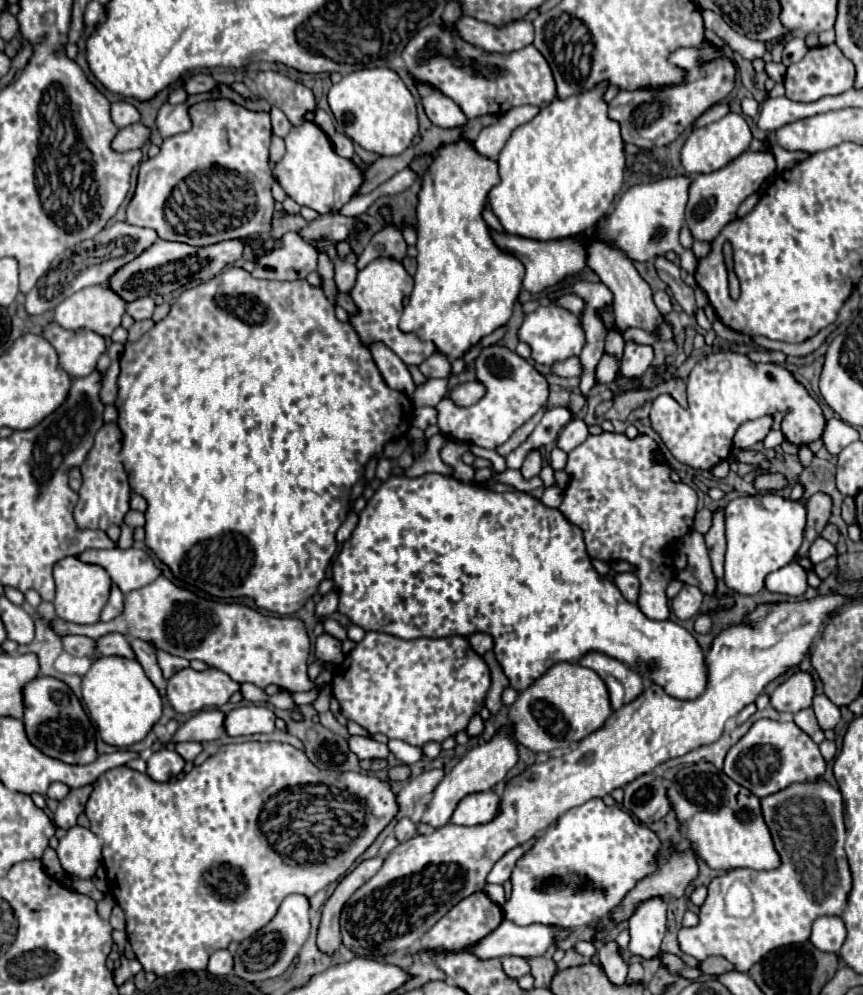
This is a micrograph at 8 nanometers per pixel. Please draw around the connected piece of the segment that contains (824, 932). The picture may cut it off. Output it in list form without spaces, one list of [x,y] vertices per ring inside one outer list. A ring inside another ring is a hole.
[[[819,916],[813,922],[811,944],[823,952],[839,952],[845,942],[845,924],[839,916]]]

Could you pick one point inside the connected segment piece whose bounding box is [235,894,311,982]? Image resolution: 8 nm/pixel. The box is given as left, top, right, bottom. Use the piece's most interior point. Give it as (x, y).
(267, 954)

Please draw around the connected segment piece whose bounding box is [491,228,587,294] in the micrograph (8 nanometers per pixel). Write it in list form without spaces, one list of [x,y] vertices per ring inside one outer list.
[[[491,228],[491,238],[495,246],[519,258],[525,266],[525,278],[523,278],[523,288],[529,290],[531,294],[539,294],[545,288],[559,286],[567,276],[573,276],[585,268],[585,246],[581,240],[551,240],[551,242],[539,242],[539,240],[529,240],[529,238],[519,238],[519,236],[509,236],[507,232],[497,232]]]

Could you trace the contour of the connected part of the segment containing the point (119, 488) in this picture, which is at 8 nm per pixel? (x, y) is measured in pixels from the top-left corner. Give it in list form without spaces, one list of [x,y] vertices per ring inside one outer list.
[[[103,424],[101,430],[95,436],[95,444],[89,450],[85,462],[81,464],[81,476],[83,484],[79,488],[79,502],[73,510],[75,522],[81,530],[107,530],[111,524],[121,526],[125,514],[129,512],[129,482],[127,482],[127,472],[119,460],[119,450],[121,450],[121,432],[117,424]]]

